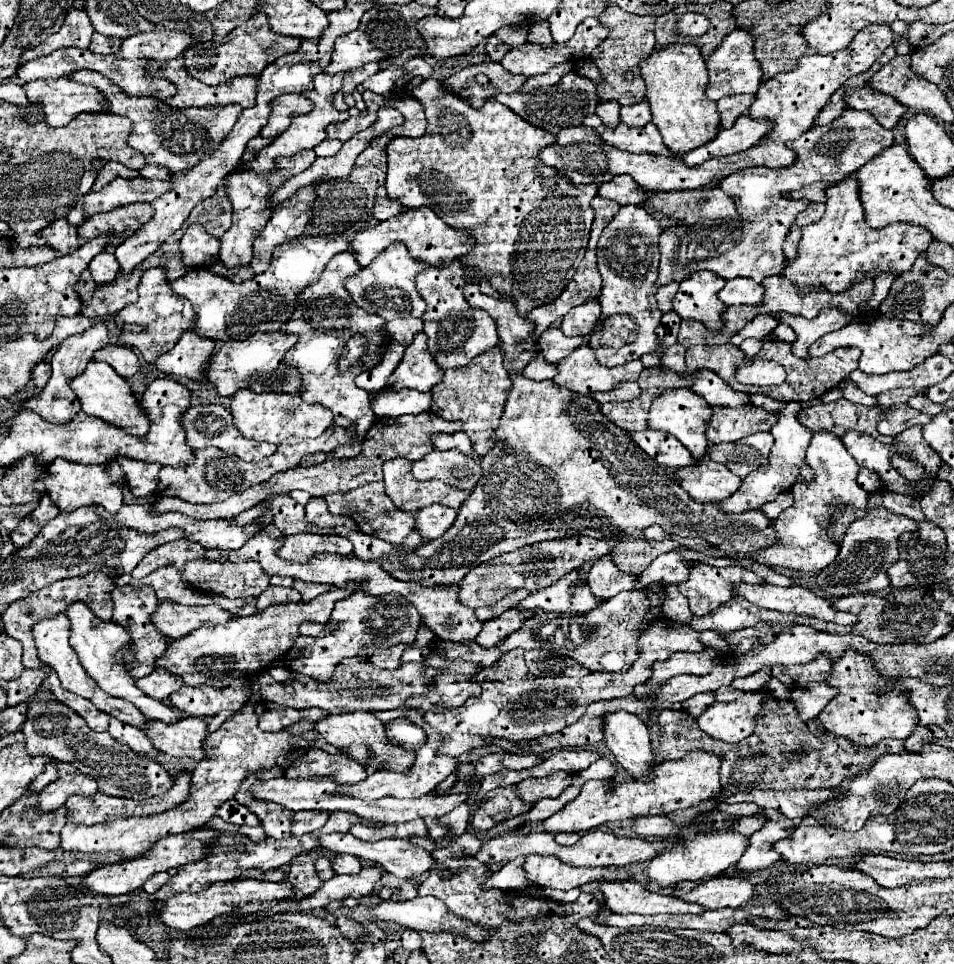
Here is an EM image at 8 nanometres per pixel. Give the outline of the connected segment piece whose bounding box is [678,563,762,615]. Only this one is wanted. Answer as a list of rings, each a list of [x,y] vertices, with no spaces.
[[[690,563],[690,577],[678,589],[690,601],[692,615],[706,615],[736,595],[734,585],[738,581],[760,583],[762,579],[742,565],[718,569],[706,563]]]

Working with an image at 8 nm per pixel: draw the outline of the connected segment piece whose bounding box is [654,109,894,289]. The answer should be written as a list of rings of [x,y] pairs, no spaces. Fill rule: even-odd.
[[[850,109],[832,123],[812,127],[800,139],[790,141],[788,145],[794,149],[794,153],[798,153],[798,161],[794,161],[794,165],[786,169],[750,167],[732,173],[720,183],[720,189],[734,197],[738,217],[734,221],[698,221],[694,225],[676,225],[664,229],[658,243],[660,267],[654,287],[660,289],[672,281],[684,281],[690,277],[690,273],[702,269],[714,271],[722,279],[748,277],[758,283],[766,277],[780,275],[788,263],[782,243],[794,227],[796,215],[810,205],[810,201],[786,199],[784,191],[802,189],[818,181],[828,185],[840,183],[846,175],[858,171],[866,161],[882,153],[882,149],[890,147],[892,141],[892,131],[876,123],[870,113]]]

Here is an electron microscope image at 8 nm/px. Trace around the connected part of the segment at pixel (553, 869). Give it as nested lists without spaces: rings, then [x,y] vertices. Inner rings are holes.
[[[528,855],[524,863],[528,881],[534,885],[546,885],[552,889],[574,889],[592,881],[626,881],[630,879],[628,869],[618,867],[572,867],[556,857]]]

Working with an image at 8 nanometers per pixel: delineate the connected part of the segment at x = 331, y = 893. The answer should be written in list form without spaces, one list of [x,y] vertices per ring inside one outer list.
[[[364,867],[358,875],[334,875],[332,879],[324,881],[316,893],[294,901],[294,911],[316,911],[324,909],[332,901],[344,901],[348,897],[360,899],[364,895],[370,895],[382,873],[384,871],[378,867]]]

